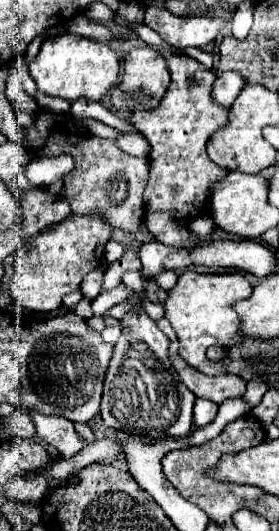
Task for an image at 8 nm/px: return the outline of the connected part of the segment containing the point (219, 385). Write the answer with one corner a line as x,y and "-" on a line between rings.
166,317
158,319
156,325
160,329
164,329
166,337
170,339
170,359
174,363
174,369
178,371
180,379
184,381
184,385
196,395
196,397
204,397
204,399
210,399
214,403
222,403
230,397
240,397
244,393
244,387
246,387
246,381
236,377
236,375
218,375
218,377
208,377
200,371
196,371
194,367
190,367
182,357
180,357
180,341
176,337
176,331
172,329
170,321

